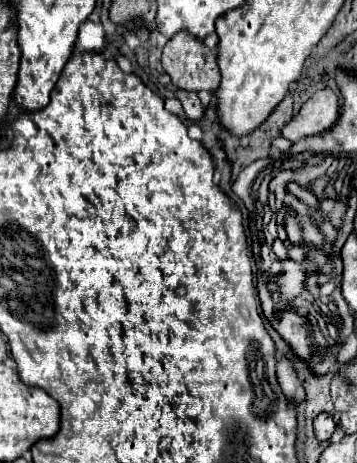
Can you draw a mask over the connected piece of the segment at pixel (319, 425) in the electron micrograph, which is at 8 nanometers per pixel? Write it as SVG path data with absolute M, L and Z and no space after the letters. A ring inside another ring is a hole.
M320 413L314 419L314 435L318 441L328 441L330 435L334 433L334 429L336 429L336 423L330 413Z

